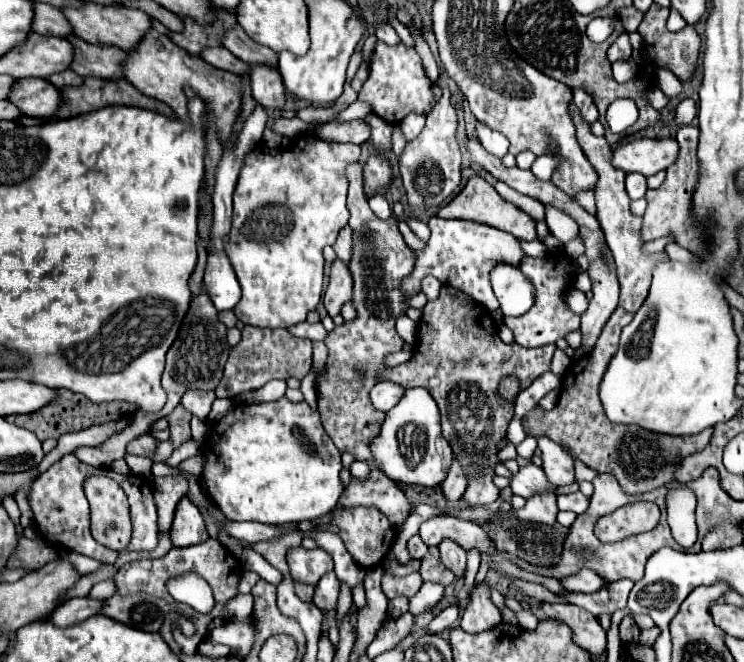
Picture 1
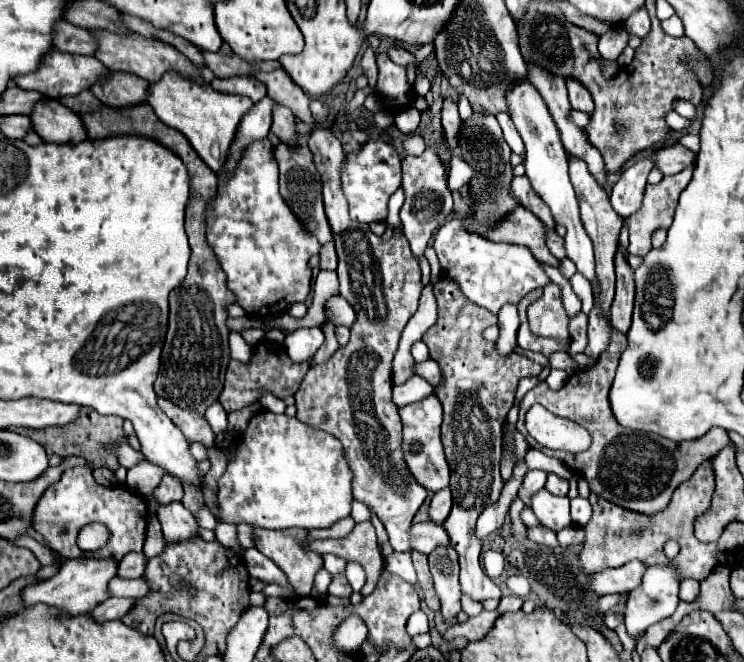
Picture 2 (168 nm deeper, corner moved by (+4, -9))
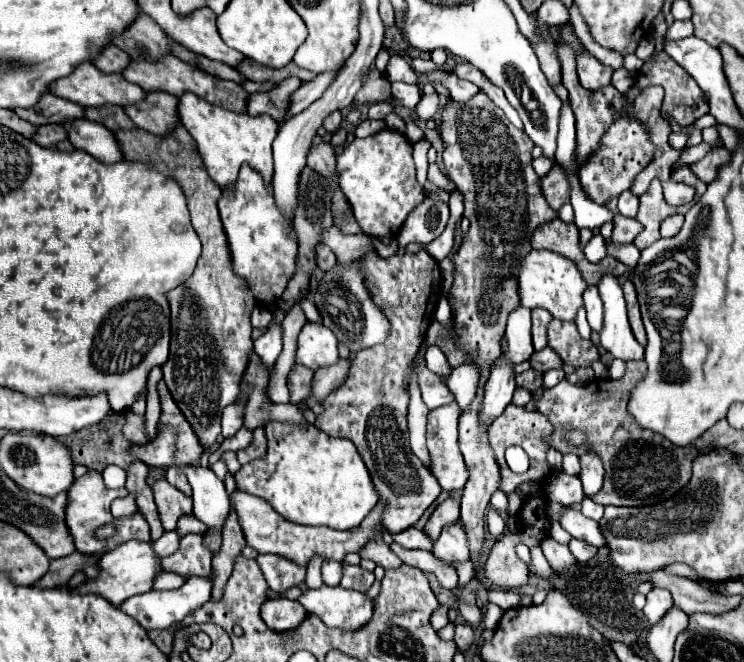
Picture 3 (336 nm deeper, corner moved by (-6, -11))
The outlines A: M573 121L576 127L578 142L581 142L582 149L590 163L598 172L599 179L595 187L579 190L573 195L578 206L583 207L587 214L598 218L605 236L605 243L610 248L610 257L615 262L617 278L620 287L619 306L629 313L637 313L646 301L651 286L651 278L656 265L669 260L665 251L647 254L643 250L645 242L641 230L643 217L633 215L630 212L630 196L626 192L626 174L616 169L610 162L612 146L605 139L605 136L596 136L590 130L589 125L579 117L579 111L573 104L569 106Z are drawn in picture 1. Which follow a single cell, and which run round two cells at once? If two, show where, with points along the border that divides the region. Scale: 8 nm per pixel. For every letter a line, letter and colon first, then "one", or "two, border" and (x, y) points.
A: two, border (595, 187), (595, 202), (595, 216)

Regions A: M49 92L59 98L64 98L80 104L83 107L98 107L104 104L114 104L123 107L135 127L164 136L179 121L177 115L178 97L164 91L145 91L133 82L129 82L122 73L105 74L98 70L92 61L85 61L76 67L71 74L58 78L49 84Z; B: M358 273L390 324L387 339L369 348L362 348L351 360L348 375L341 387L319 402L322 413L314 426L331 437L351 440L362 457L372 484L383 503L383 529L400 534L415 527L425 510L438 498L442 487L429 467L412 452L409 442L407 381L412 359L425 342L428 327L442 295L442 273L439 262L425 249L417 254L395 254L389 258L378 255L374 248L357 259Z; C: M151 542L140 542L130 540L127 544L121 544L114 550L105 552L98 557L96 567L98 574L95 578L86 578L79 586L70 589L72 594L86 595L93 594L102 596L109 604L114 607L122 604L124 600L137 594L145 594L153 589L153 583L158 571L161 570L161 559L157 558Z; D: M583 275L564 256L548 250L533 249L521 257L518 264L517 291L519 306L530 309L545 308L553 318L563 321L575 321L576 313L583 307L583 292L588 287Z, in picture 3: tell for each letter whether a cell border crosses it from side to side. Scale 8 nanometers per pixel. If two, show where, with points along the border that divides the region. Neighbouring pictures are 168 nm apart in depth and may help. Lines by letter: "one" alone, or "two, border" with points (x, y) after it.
A: two, border (145, 91), (143, 97), (138, 101), (122, 106)
B: one
C: one
D: one

